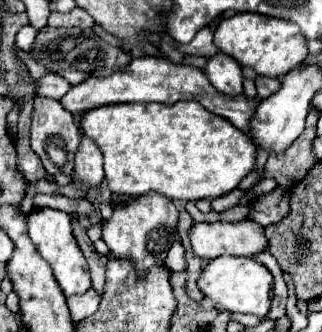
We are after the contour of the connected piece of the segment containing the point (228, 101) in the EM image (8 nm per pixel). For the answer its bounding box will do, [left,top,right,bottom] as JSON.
[61,58,257,132]

